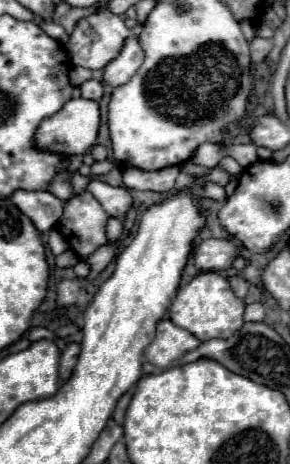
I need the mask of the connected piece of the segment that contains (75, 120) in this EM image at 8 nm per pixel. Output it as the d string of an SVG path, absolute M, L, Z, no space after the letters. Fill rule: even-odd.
M84 97L70 99L56 115L42 121L42 125L36 131L36 143L40 149L46 149L46 151L56 151L56 153L64 153L64 155L84 155L84 153L88 153L88 149L92 149L96 145L98 127L100 127L98 101L84 99Z

